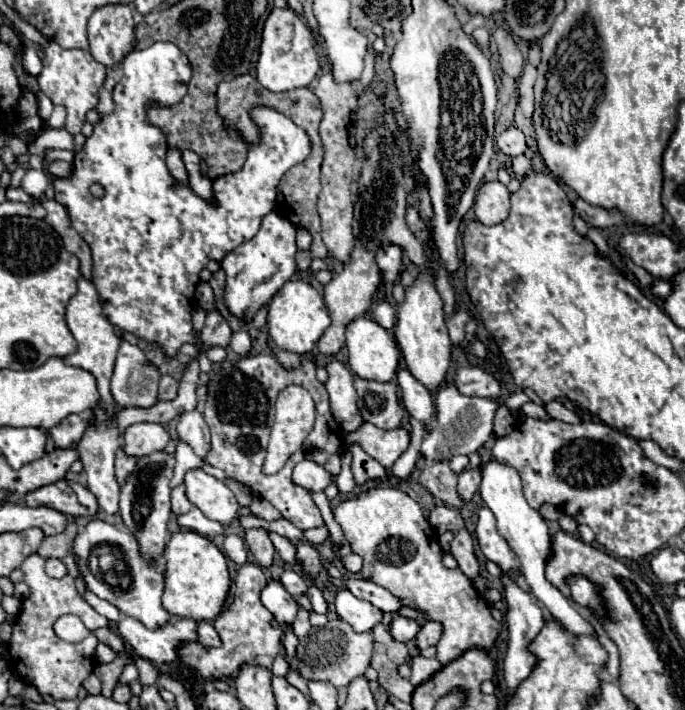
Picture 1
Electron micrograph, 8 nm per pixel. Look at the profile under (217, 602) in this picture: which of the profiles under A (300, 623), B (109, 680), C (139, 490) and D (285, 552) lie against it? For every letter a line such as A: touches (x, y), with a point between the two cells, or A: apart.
A: apart
B: apart
C: touches (167, 541)
D: apart

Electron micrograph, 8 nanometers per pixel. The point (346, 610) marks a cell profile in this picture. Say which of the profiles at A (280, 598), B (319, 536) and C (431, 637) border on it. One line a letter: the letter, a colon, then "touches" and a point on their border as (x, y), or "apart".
A: apart
B: apart
C: apart

